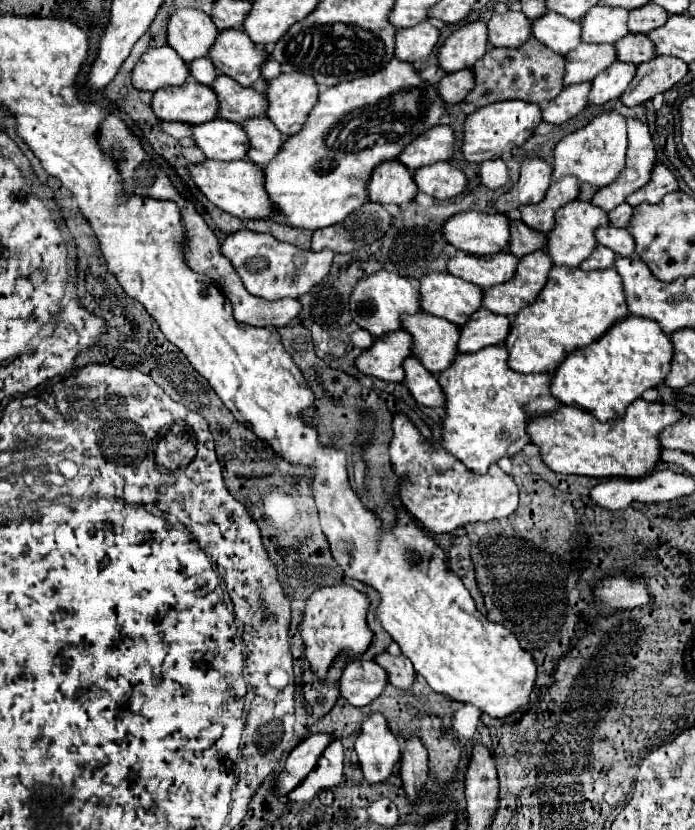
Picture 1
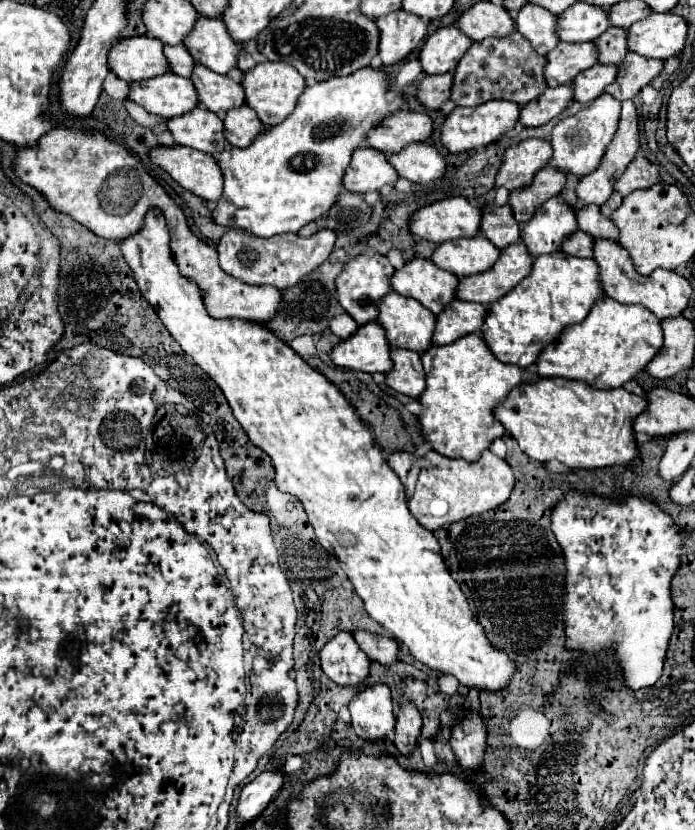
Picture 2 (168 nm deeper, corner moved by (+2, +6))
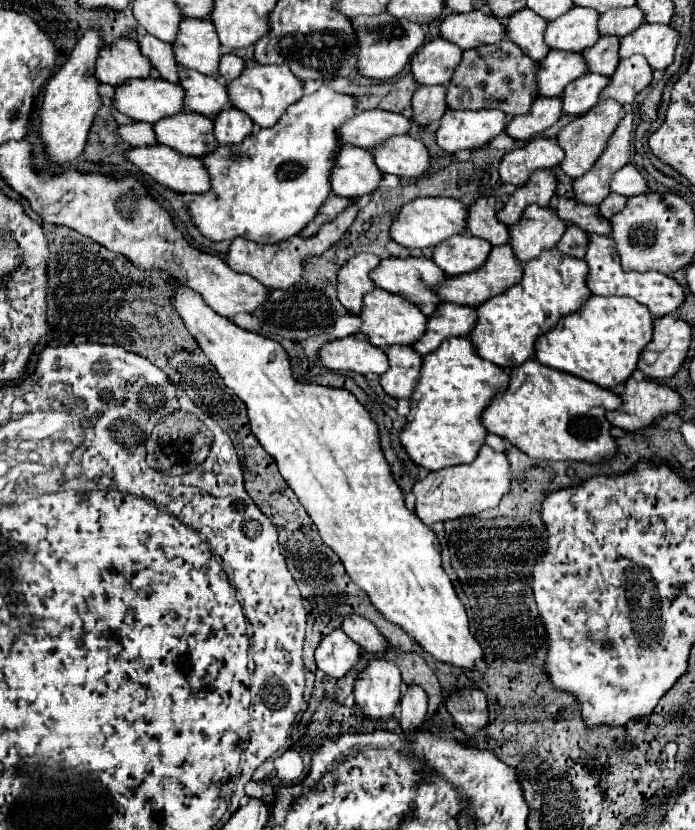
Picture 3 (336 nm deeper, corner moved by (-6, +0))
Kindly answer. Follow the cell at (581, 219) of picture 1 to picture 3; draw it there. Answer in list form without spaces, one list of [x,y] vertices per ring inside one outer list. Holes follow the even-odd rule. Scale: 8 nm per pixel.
[[[531,204],[523,210],[519,224],[509,226],[509,246],[519,262],[537,258],[543,250],[555,248],[561,240],[567,224],[553,212],[553,208],[541,208]]]

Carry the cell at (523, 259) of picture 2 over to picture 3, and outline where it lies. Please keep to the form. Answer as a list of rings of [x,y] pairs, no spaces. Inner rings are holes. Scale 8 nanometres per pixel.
[[[509,244],[503,246],[493,246],[493,250],[489,252],[489,258],[485,260],[485,264],[473,272],[465,272],[461,276],[451,276],[447,280],[443,280],[437,288],[435,294],[443,300],[443,302],[453,302],[453,304],[461,304],[461,306],[471,306],[477,308],[479,304],[483,304],[485,300],[489,300],[491,296],[497,296],[501,292],[505,292],[507,288],[511,288],[513,284],[517,284],[521,280],[523,274],[523,264],[519,264],[515,260],[515,254],[511,252]]]

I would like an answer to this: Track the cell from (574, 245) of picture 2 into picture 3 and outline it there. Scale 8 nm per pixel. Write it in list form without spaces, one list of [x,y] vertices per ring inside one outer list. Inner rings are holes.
[[[567,226],[567,232],[563,234],[563,240],[555,246],[559,252],[573,256],[573,258],[583,258],[585,256],[585,246],[587,246],[587,232],[583,232],[579,226]]]

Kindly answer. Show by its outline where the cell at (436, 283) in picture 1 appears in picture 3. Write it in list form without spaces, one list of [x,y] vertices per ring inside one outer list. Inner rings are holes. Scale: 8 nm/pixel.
[[[389,256],[389,258],[379,262],[379,268],[371,270],[371,280],[375,282],[375,286],[379,286],[379,288],[383,288],[383,290],[387,290],[391,294],[403,296],[405,300],[415,304],[425,316],[429,316],[429,312],[439,306],[439,296],[435,296],[433,288],[439,282],[443,282],[445,278],[447,278],[447,274],[433,260],[413,258],[413,256],[407,256],[407,258]]]

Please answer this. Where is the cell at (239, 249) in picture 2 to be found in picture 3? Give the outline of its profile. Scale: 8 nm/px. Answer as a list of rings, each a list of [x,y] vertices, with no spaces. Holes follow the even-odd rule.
[[[357,198],[351,200],[351,206],[347,206],[335,220],[323,224],[319,228],[319,232],[311,238],[301,238],[301,236],[291,236],[289,240],[277,242],[277,244],[255,244],[251,240],[243,240],[243,238],[235,238],[229,246],[229,252],[225,256],[225,262],[241,274],[249,274],[255,280],[259,280],[261,284],[269,286],[269,288],[277,288],[277,286],[291,286],[291,280],[299,280],[299,276],[303,274],[303,260],[307,256],[315,256],[315,254],[323,254],[327,248],[331,248],[343,234],[345,230],[353,224],[355,216],[359,212],[357,206]]]

